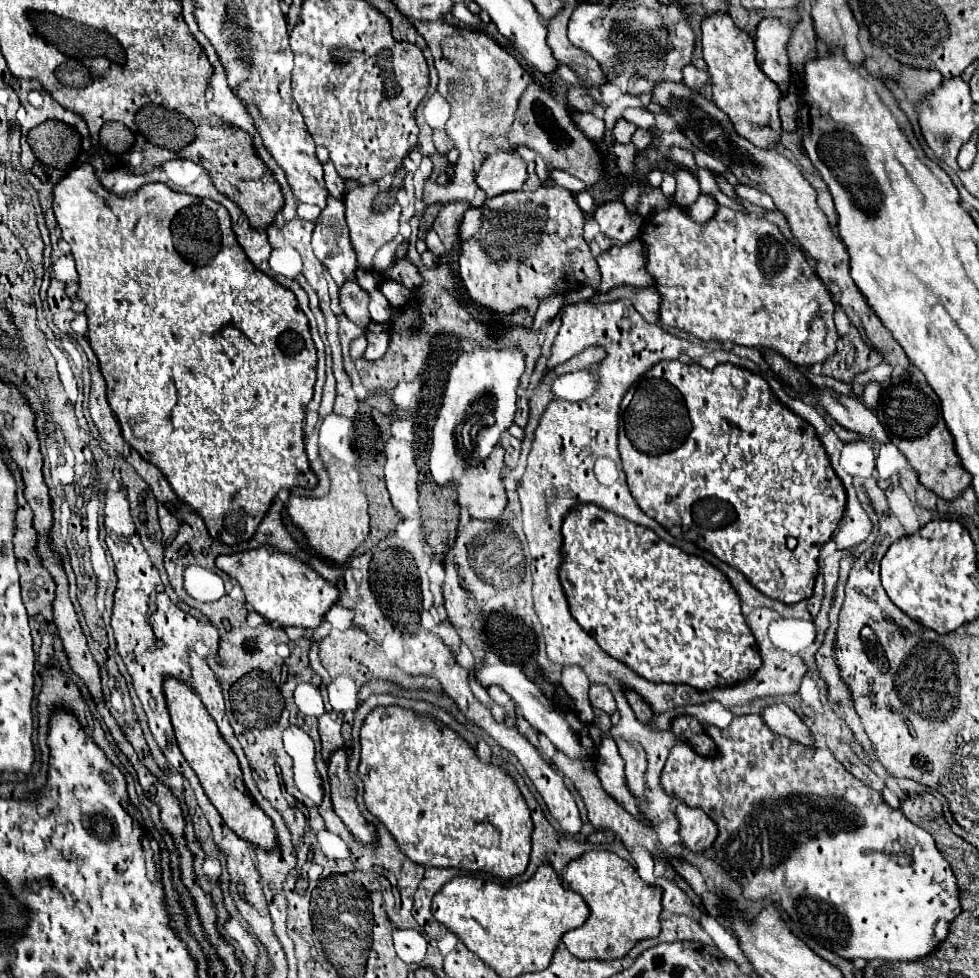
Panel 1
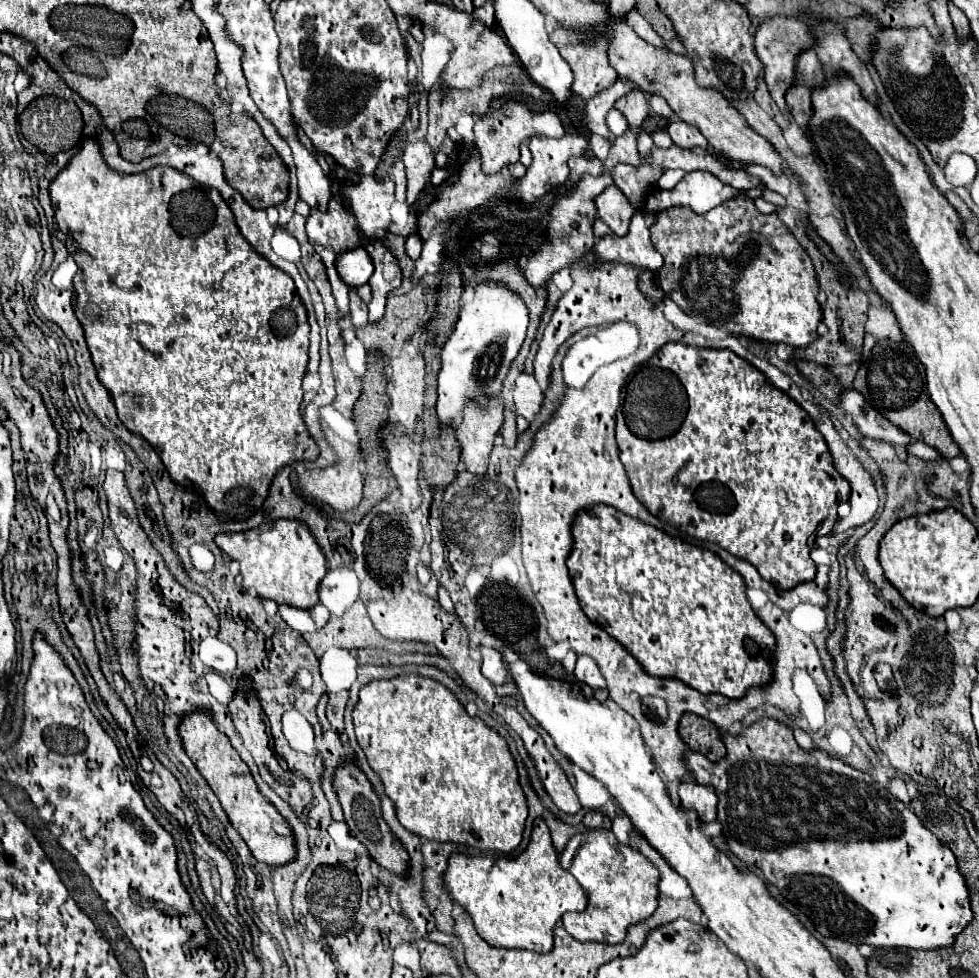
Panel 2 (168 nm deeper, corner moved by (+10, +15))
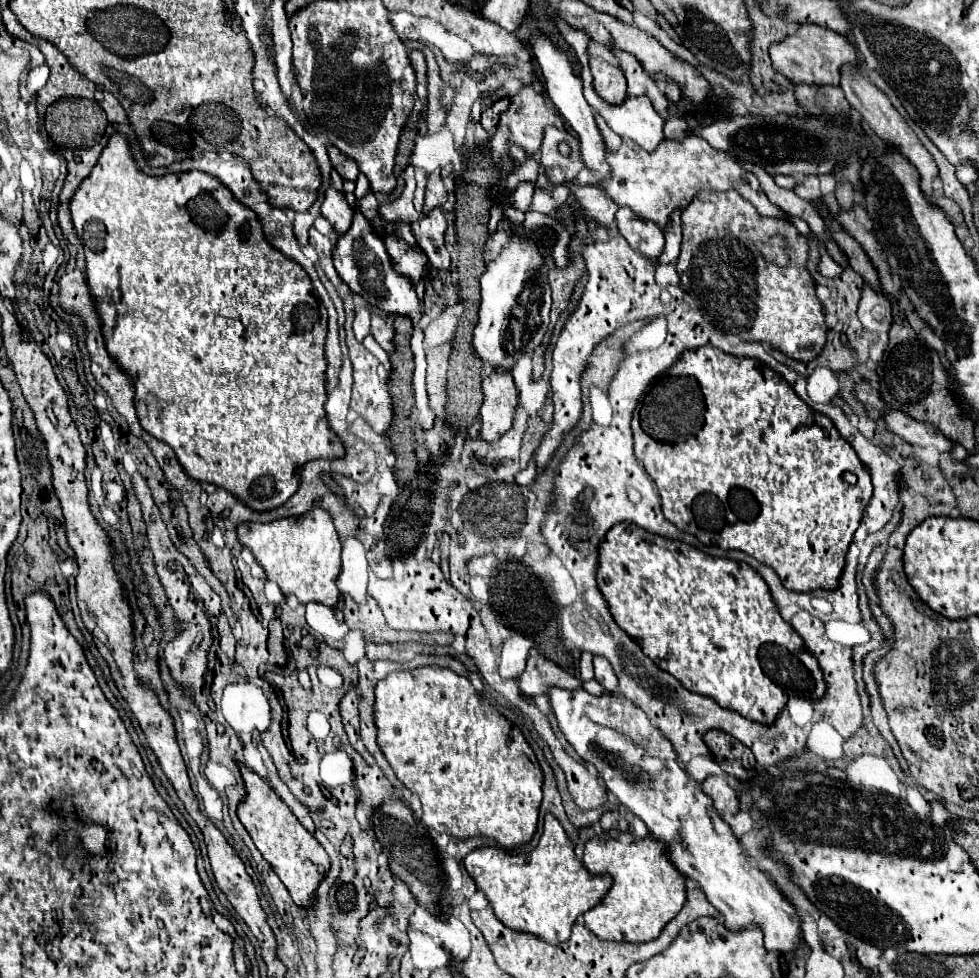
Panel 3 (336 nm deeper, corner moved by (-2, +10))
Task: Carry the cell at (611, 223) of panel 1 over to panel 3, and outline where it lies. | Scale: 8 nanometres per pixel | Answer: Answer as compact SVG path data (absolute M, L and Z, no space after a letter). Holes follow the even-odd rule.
M620 208L616 212L616 220L618 220L620 234L628 240L628 244L636 252L640 252L642 256L646 256L650 260L660 258L660 254L664 250L664 234L662 234L660 226L638 218L628 208Z

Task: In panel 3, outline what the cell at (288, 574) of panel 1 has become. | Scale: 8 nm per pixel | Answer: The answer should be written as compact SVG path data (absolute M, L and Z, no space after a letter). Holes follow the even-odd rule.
M316 508L300 518L290 516L268 524L242 522L238 526L238 540L252 550L266 576L274 580L284 594L294 594L302 604L320 602L332 608L338 604L340 592L336 588L336 578L340 574L342 546L332 516L326 510Z

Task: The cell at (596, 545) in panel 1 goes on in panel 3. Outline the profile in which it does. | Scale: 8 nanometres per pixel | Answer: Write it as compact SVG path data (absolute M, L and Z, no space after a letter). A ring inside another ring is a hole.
M622 522L600 544L598 586L616 624L640 642L648 658L678 678L684 688L712 696L722 708L740 712L744 718L760 724L772 724L790 698L802 696L816 702L816 698L824 698L826 694L826 680L816 656L808 652L792 626L782 620L764 578L744 562L714 558L680 540L652 534L632 522ZM776 648L788 650L788 660L776 654Z

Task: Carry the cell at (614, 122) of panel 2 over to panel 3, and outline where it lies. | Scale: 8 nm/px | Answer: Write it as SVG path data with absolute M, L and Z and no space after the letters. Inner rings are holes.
M588 70L582 72L582 80L584 88L588 90L590 106L598 110L598 114L608 122L608 126L616 134L634 140L648 152L652 152L664 140L664 120L654 110L648 96L628 96L628 104L610 106L600 96L596 96L592 88L592 74Z

